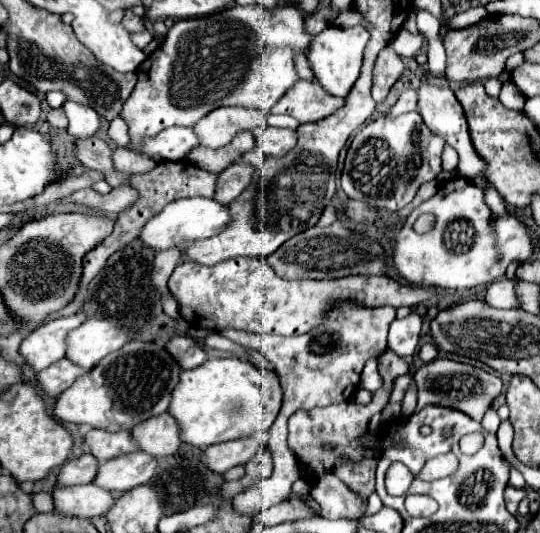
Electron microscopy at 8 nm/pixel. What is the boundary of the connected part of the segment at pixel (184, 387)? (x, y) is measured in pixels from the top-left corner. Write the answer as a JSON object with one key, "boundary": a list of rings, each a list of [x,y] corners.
{"boundary":[[[238,357],[208,359],[208,363],[180,375],[168,413],[178,421],[184,443],[208,447],[250,437],[256,431],[268,431],[280,411],[282,393],[276,371],[262,371],[254,363]]]}

